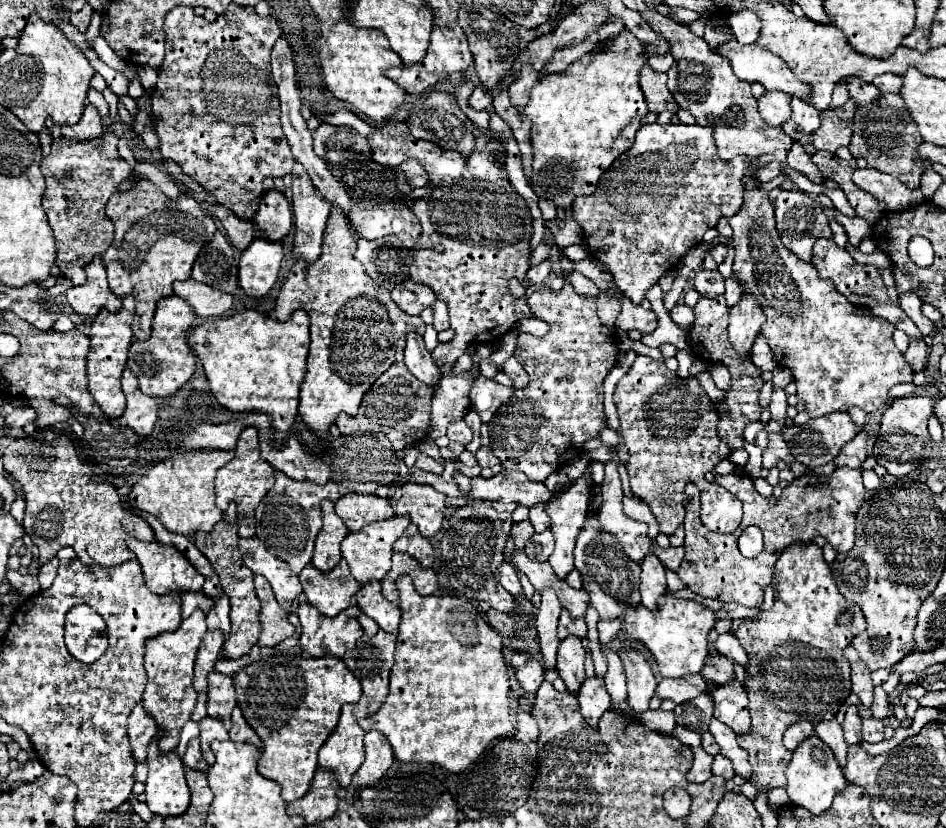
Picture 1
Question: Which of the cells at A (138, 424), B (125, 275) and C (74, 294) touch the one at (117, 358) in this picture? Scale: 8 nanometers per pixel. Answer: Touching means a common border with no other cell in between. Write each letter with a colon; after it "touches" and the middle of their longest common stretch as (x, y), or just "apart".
A: touches (125, 403)
B: touches (133, 314)
C: touches (110, 310)

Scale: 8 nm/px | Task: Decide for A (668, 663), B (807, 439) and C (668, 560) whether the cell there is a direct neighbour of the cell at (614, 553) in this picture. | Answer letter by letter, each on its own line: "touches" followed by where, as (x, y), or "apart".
A: touches (627, 608)
B: apart
C: apart

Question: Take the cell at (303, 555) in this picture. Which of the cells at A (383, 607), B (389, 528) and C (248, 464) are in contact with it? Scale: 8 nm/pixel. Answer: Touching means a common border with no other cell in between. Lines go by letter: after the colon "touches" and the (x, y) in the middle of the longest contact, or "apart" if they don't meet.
A: apart
B: apart
C: touches (262, 498)

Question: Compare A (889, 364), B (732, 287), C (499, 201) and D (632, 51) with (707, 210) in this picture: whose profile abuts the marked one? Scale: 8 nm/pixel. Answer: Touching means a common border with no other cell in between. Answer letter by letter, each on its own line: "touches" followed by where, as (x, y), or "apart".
A: touches (740, 206)
B: apart
C: apart
D: touches (600, 179)

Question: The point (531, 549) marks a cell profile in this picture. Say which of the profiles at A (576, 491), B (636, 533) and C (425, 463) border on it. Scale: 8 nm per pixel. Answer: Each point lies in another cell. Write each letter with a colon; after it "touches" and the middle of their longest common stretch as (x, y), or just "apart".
A: touches (553, 543)
B: apart
C: apart

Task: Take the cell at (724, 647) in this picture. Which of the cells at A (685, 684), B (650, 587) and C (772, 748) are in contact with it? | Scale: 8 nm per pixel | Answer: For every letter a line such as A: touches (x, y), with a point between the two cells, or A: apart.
A: apart
B: apart
C: touches (742, 648)

